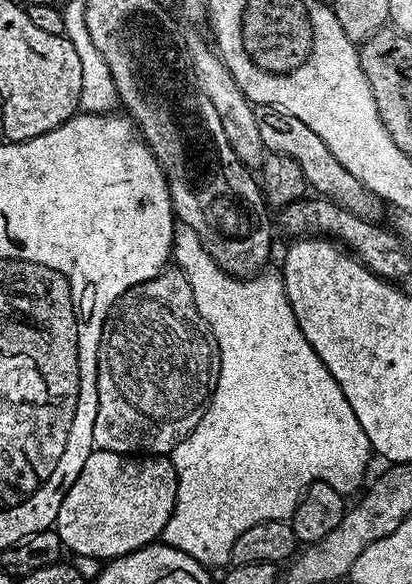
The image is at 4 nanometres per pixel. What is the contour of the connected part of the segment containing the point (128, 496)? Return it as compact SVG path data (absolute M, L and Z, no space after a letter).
M91 451L60 505L56 530L63 548L109 561L149 547L172 517L177 484L173 458Z

